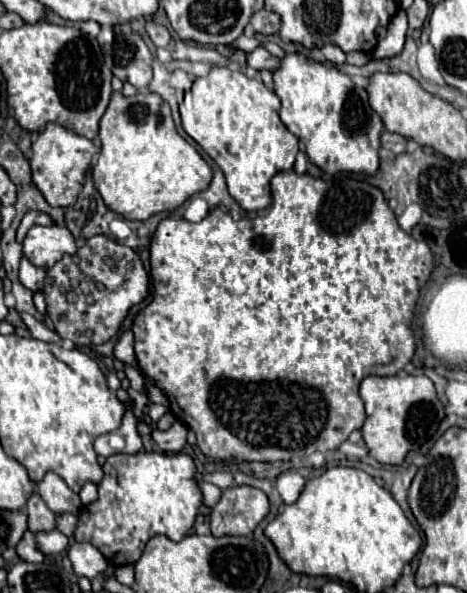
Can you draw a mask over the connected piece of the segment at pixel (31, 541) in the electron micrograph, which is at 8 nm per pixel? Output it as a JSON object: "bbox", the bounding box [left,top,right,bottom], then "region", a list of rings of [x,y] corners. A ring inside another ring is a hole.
{"bbox":[17,530,41,562],"region":[[[29,530],[25,532],[21,544],[17,546],[17,554],[27,562],[41,562],[41,554],[35,548],[35,534],[33,532],[29,532]]]}

